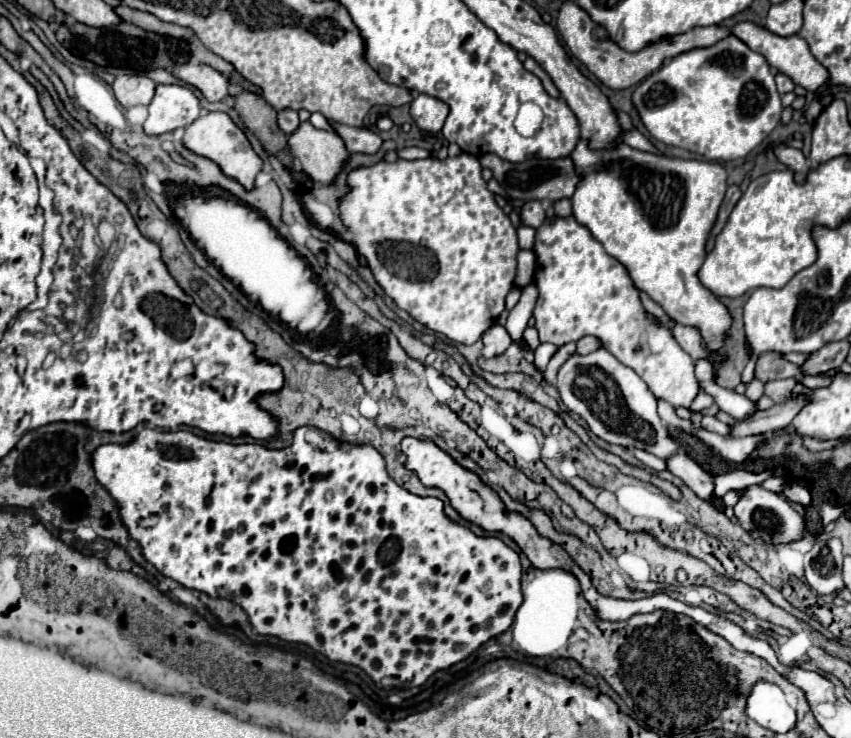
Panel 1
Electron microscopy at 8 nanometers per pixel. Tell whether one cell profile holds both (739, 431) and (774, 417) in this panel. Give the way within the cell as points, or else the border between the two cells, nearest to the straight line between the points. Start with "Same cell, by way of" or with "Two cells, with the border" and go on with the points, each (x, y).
Same cell, by way of (757, 424)

